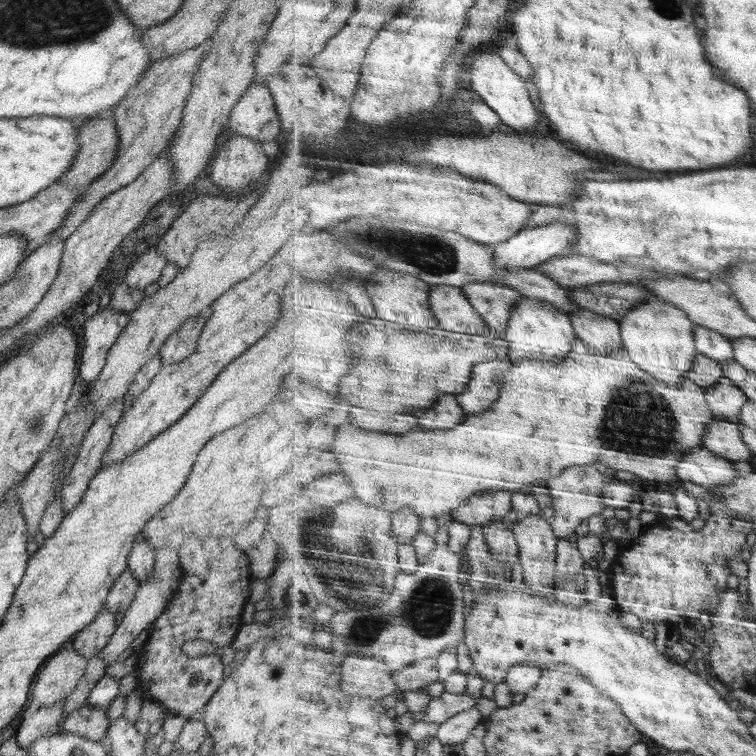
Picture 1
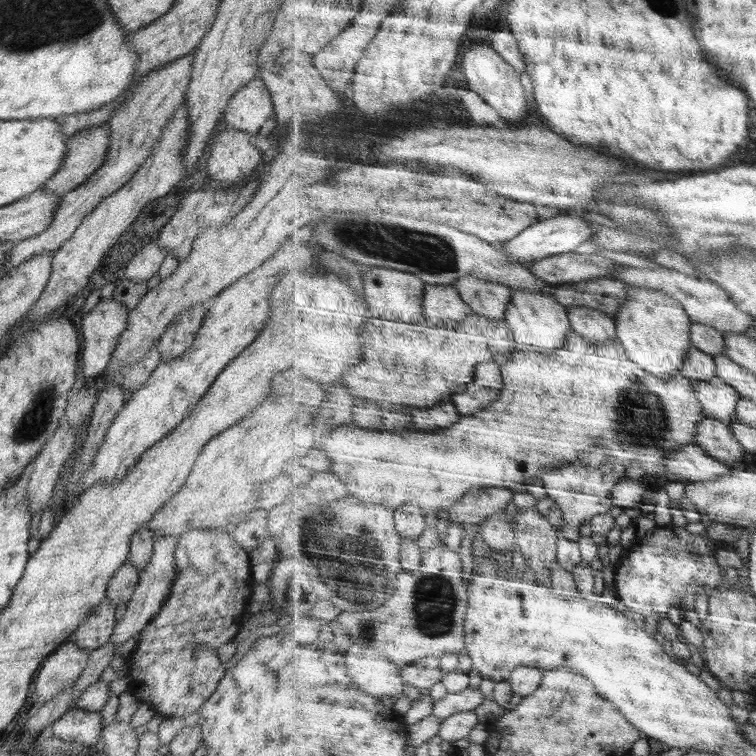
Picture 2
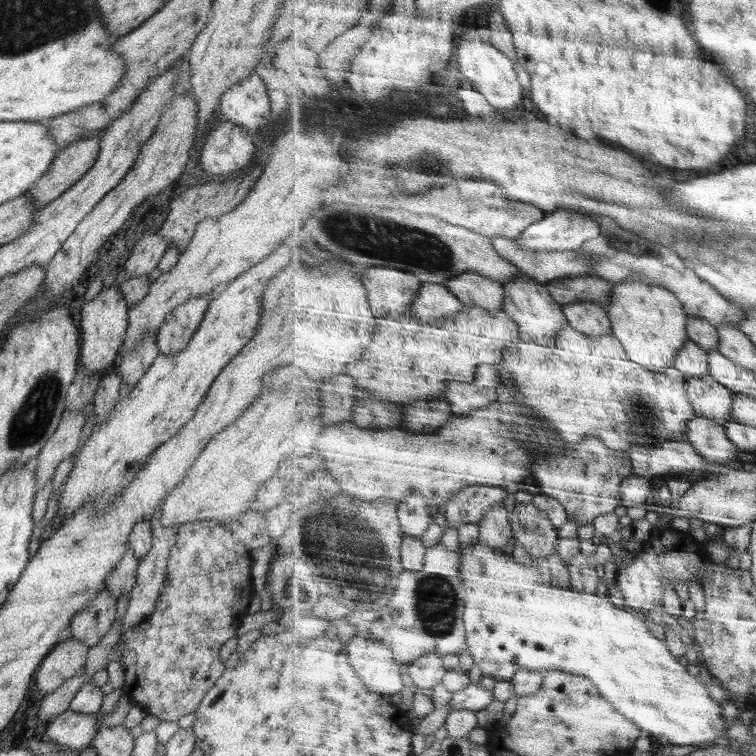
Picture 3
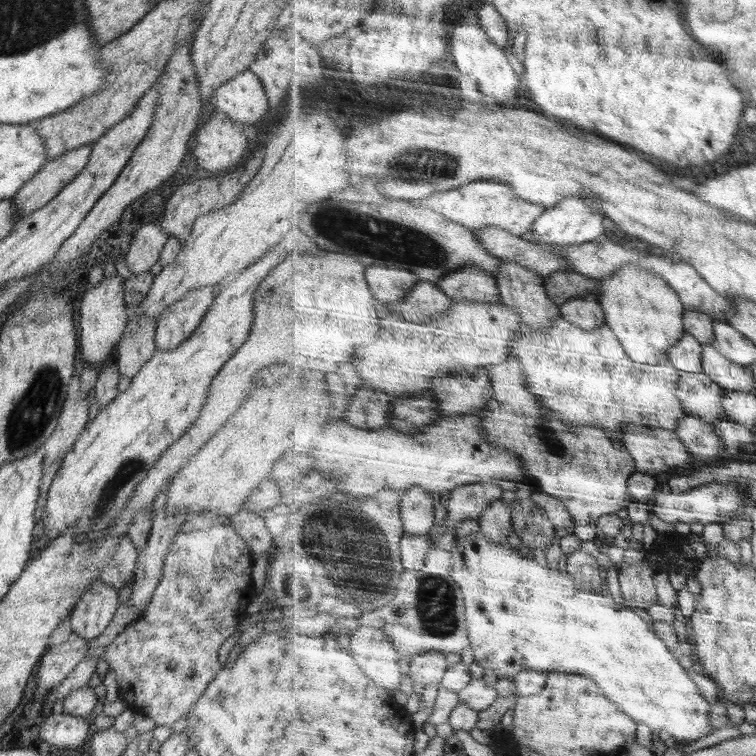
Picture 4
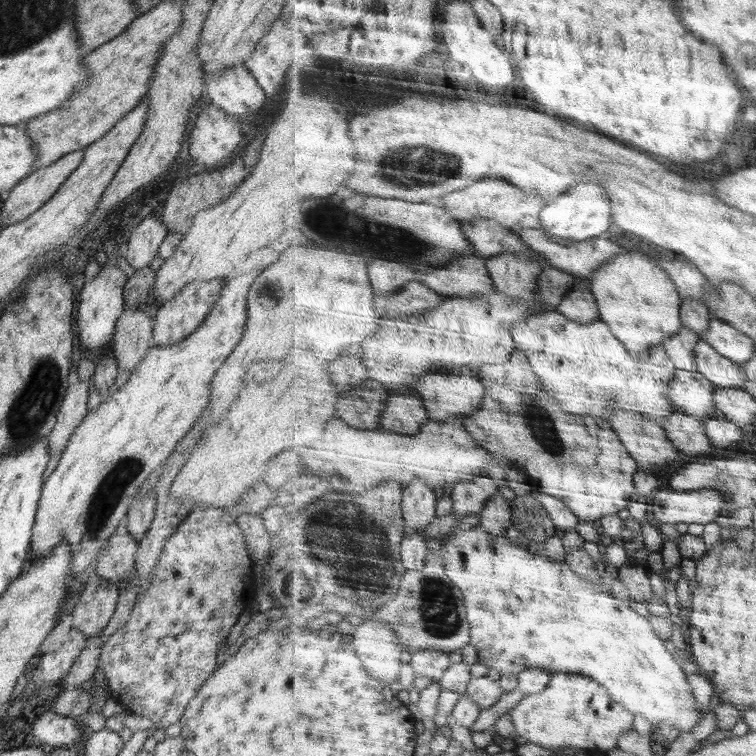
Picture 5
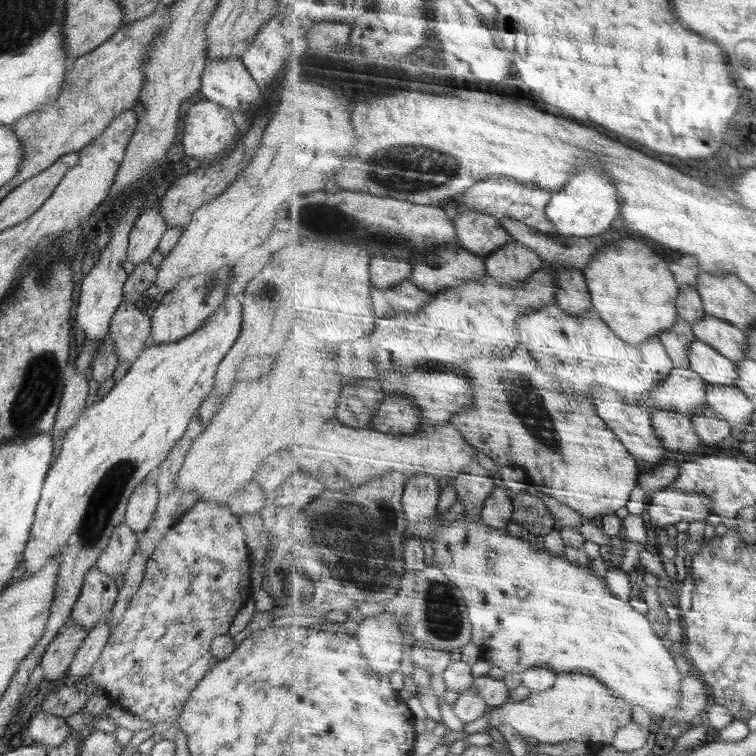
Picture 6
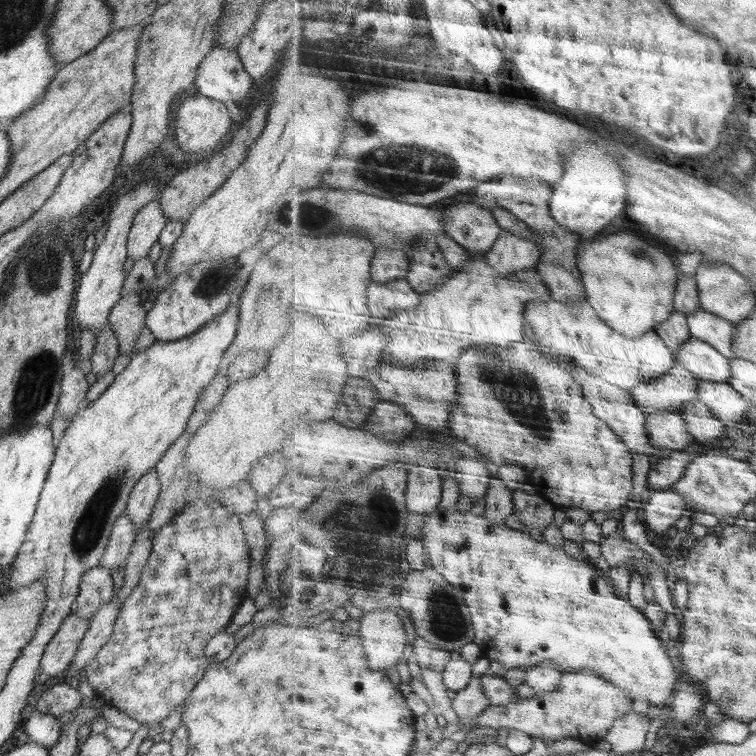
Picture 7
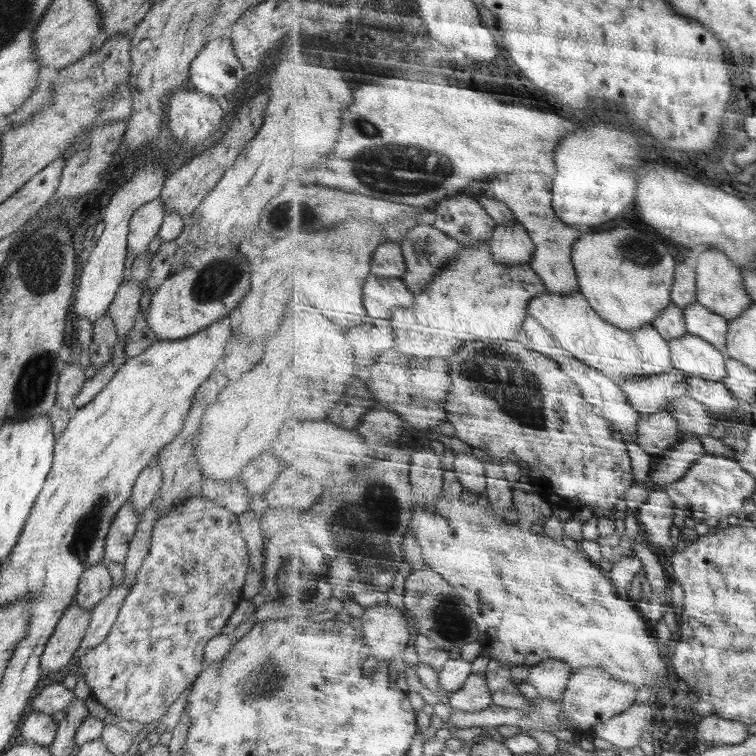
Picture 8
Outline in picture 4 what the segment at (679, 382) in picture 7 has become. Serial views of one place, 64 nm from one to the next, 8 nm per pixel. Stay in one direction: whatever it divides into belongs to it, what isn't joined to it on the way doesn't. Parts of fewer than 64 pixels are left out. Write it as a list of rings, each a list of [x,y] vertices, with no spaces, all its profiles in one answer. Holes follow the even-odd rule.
[[[682,371],[682,376],[679,396],[689,415],[714,424],[728,420],[724,407],[728,389],[724,385],[718,384],[706,373]]]

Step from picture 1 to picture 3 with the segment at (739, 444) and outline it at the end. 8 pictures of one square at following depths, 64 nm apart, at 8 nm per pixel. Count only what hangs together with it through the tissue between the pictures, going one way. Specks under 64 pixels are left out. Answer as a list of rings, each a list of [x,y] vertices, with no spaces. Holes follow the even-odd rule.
[[[699,417],[690,423],[690,427],[687,441],[694,445],[707,460],[724,465],[735,465],[739,462],[736,458],[739,458],[738,453],[741,450],[731,440],[726,425]]]

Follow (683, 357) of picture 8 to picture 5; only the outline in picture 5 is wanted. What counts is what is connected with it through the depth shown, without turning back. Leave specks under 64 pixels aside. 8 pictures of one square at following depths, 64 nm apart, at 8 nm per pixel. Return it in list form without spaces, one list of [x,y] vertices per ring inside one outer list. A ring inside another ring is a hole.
[[[702,338],[696,350],[698,371],[706,375],[714,384],[724,388],[746,389],[748,375],[741,363],[734,362],[720,354],[716,347]]]

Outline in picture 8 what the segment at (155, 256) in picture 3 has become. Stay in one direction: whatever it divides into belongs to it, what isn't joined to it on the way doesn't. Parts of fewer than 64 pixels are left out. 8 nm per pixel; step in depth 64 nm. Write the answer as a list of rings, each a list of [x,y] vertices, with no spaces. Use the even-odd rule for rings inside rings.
[[[160,198],[136,208],[129,222],[128,250],[138,256],[144,256],[148,251],[148,244],[159,234],[164,216],[165,210]]]

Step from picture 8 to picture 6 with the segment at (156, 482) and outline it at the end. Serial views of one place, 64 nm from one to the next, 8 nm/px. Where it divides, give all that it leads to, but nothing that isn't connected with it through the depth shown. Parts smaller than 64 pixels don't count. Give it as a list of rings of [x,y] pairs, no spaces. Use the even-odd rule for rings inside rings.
[[[154,475],[144,480],[134,488],[125,511],[125,523],[130,526],[132,532],[144,533],[154,516],[158,504],[159,494]]]

